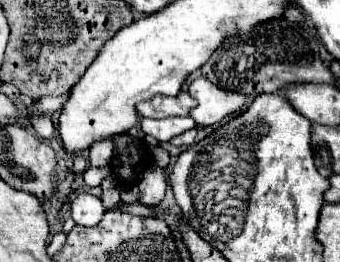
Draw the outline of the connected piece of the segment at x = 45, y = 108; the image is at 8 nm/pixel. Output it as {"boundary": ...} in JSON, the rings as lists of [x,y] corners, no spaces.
{"boundary":[[[66,92],[62,96],[42,96],[40,100],[36,100],[32,104],[32,110],[38,116],[42,116],[42,114],[54,114],[54,112],[58,112],[58,110],[64,108],[64,104],[68,102],[68,98],[70,98],[70,92]]]}

